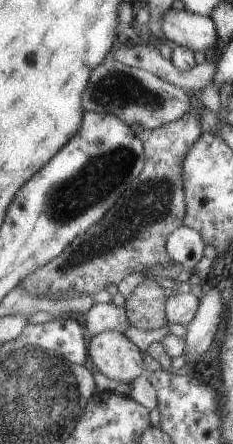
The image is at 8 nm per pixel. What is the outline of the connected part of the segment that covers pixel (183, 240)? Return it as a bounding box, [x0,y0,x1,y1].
[167,225,207,273]

